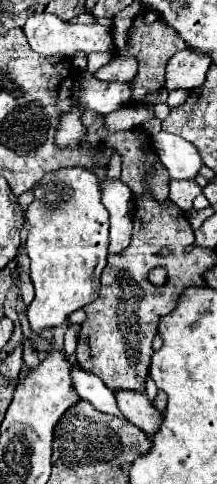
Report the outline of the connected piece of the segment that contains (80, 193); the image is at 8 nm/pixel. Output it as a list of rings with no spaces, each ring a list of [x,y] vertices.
[[[58,169],[46,173],[46,177],[34,189],[34,203],[30,203],[26,211],[28,221],[28,237],[26,251],[30,255],[30,279],[34,285],[34,301],[28,305],[28,321],[34,335],[40,335],[44,329],[52,329],[62,325],[70,313],[86,307],[98,297],[100,273],[106,265],[108,255],[108,211],[100,201],[98,193],[98,177],[90,169]]]

